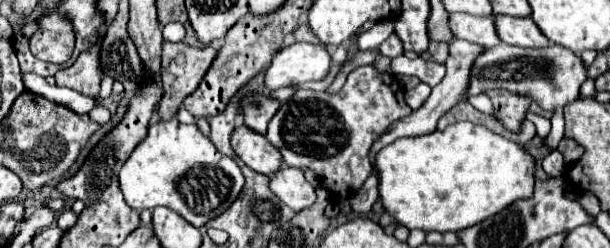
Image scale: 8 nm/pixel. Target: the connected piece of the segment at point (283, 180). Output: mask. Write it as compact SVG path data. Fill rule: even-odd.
M281 165L281 169L271 179L273 193L293 211L303 211L311 207L317 199L313 185L309 185L303 177L301 169L289 169Z

